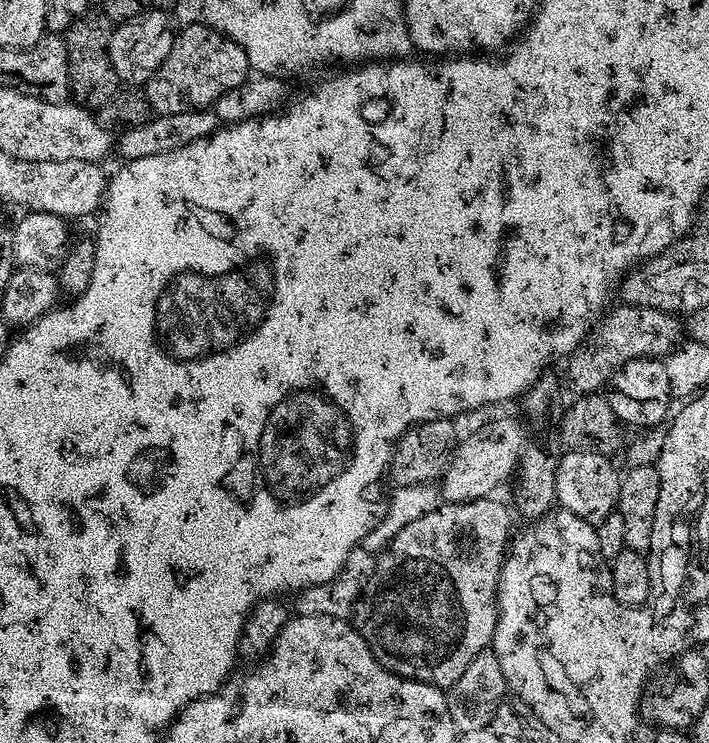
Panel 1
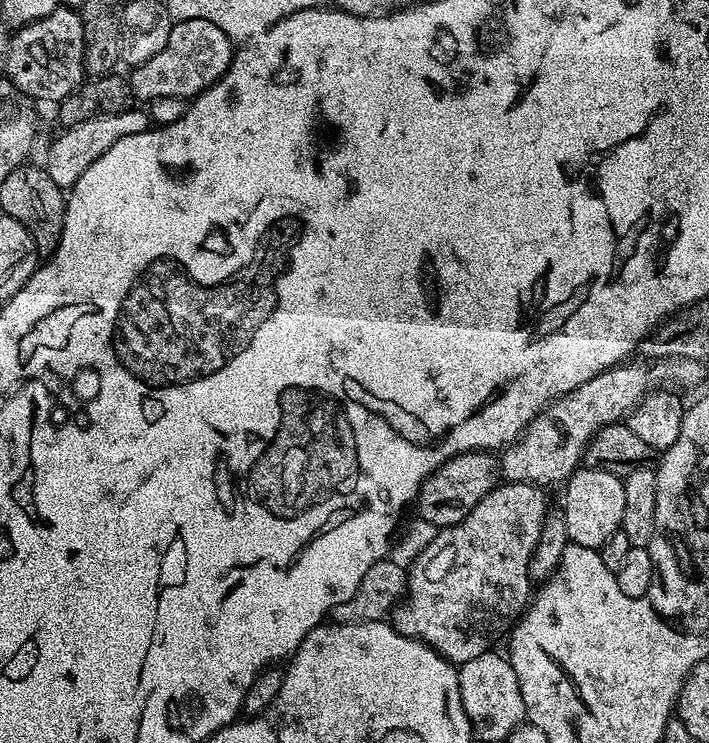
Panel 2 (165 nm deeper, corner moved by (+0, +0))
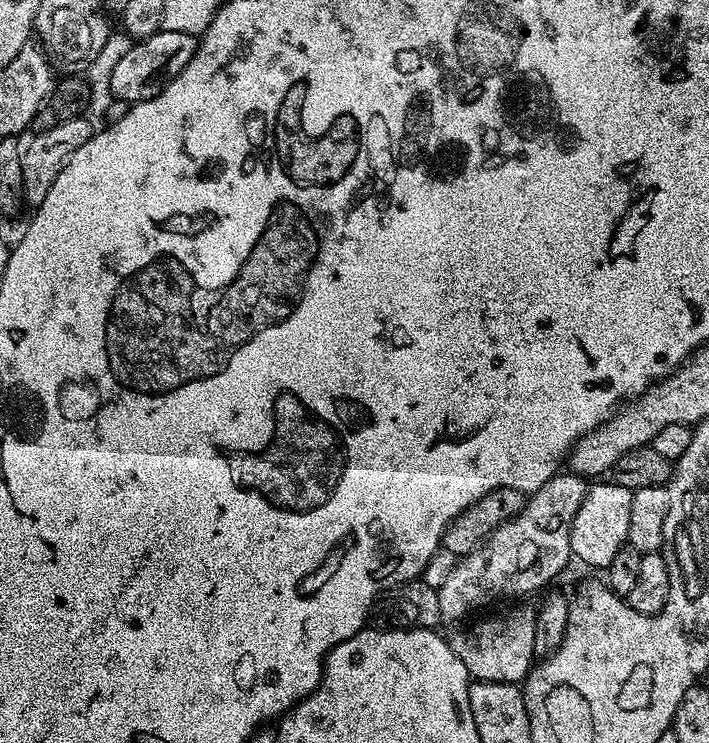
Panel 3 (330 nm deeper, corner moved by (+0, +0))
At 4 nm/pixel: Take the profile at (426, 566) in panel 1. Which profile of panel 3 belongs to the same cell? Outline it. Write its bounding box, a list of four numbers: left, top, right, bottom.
[438,470,590,621]

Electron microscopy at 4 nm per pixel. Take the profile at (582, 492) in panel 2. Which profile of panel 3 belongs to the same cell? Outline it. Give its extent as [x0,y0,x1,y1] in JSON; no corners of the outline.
[570,482,633,570]

